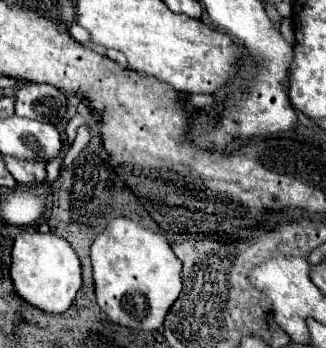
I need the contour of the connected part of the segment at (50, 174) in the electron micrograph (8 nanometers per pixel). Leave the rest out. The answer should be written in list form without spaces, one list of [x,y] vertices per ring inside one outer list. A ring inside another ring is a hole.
[[[64,140],[63,147],[59,156],[46,165],[46,172],[47,172],[46,181],[49,187],[51,187],[52,183],[57,179],[60,173],[61,163],[68,150],[69,150],[69,142],[68,140]]]

